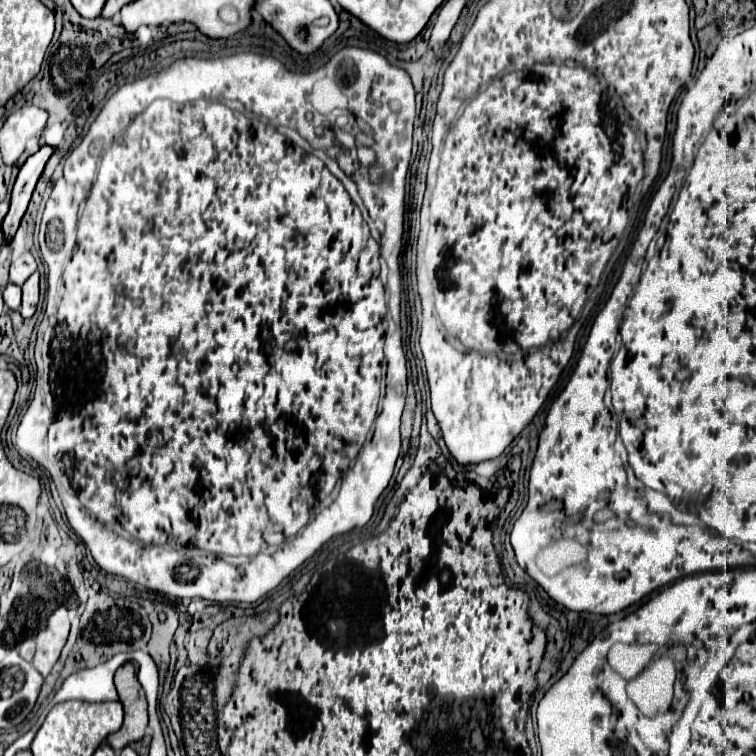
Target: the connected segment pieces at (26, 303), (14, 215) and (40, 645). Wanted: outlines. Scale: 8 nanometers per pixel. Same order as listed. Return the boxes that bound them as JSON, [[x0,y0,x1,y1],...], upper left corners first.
[[19,273,39,319],[1,145,55,245],[33,607,69,677]]

